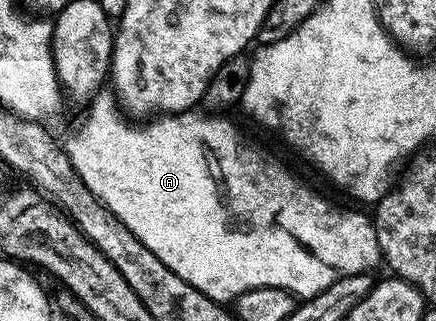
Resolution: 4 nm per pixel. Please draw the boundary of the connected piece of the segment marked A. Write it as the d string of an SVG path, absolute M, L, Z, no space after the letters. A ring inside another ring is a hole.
M110 90L99 91L88 107L82 125L64 140L76 174L90 193L112 210L168 270L208 298L233 302L241 292L253 289L250 284L255 288L283 288L295 298L309 298L319 296L340 278L370 272L380 264L382 251L369 215L341 208L313 192L276 157L242 140L237 126L226 120L230 118L225 115L191 110L162 114L153 122L131 122L122 111L118 97ZM206 180L214 180L210 192L234 196L234 212L222 208L226 200L218 200L218 208L206 208ZM262 184L266 184L266 200L282 200L282 204L278 204L278 216L274 216L274 204L266 204L266 216L262 216ZM238 192L242 192L242 208L238 208Z

